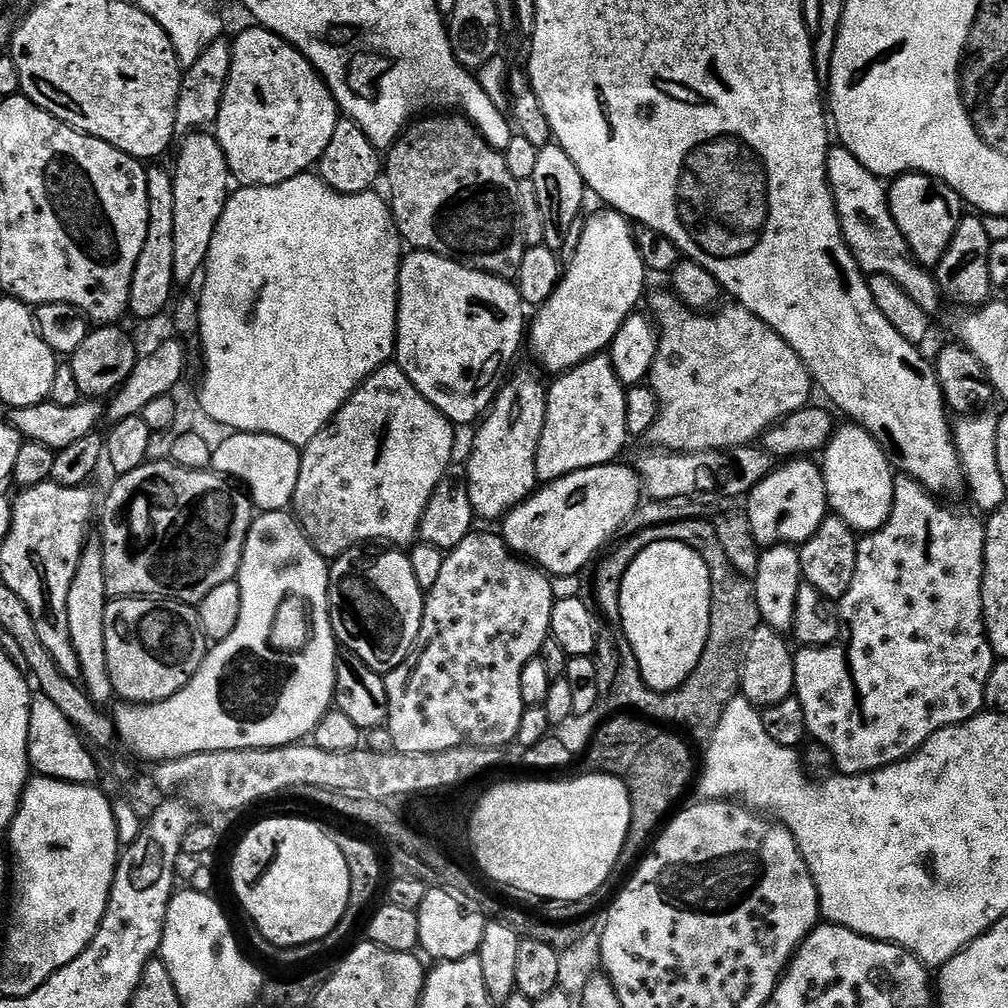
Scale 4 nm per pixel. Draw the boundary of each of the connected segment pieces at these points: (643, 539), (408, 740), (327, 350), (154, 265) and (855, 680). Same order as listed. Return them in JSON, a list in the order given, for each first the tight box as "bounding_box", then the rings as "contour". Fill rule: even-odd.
[{"bounding_box":[596,520,726,622],"contour":[[[676,520],[673,524],[660,524],[657,528],[644,528],[641,532],[633,534],[629,540],[624,540],[600,565],[596,568],[596,604],[604,611],[604,616],[612,622],[619,621],[620,618],[620,587],[624,581],[624,570],[629,568],[634,562],[634,558],[646,546],[650,546],[659,540],[669,540],[670,542],[682,542],[690,547],[706,562],[706,566],[712,572],[712,584],[720,584],[720,572],[724,572],[724,559],[726,550],[722,550],[722,542],[718,542],[715,523],[704,520]]]},{"bounding_box":[384,530,554,754],"contour":[[[473,530],[457,548],[451,549],[442,562],[442,575],[432,588],[427,589],[424,598],[424,617],[420,627],[420,637],[416,640],[416,647],[398,666],[384,676],[388,691],[388,722],[386,732],[392,735],[391,747],[397,752],[410,754],[430,754],[442,750],[454,750],[454,746],[490,746],[503,749],[504,744],[516,740],[518,730],[522,726],[522,714],[525,710],[522,698],[522,670],[526,670],[526,662],[537,659],[544,648],[544,643],[550,640],[551,610],[554,603],[552,594],[552,580],[535,563],[521,558],[508,547],[503,535],[492,532]]]},{"bounding_box":[198,174,402,446],"contour":[[[316,174],[295,176],[286,182],[275,184],[274,186],[266,186],[265,188],[240,186],[229,195],[226,206],[222,210],[222,218],[214,230],[214,240],[210,242],[208,262],[205,264],[202,273],[204,289],[198,292],[198,299],[200,301],[200,331],[198,333],[198,341],[200,340],[201,346],[204,347],[204,360],[208,363],[208,373],[205,374],[204,381],[198,384],[200,404],[204,409],[204,415],[216,422],[222,422],[227,426],[232,426],[236,432],[265,432],[271,436],[282,438],[291,444],[303,446],[310,443],[311,440],[332,421],[332,417],[339,412],[340,407],[351,398],[353,392],[355,392],[368,377],[375,374],[381,366],[389,363],[389,361],[393,359],[396,350],[396,319],[398,318],[398,302],[400,301],[400,262],[402,259],[402,251],[400,252],[400,248],[402,249],[402,241],[399,232],[396,230],[396,222],[392,219],[392,209],[389,201],[385,199],[383,195],[381,196],[382,197],[376,193],[376,190],[359,192],[358,194],[339,192],[331,188],[325,180],[320,179],[319,175]]]},{"bounding_box":[128,168,176,320],"contour":[[[164,168],[147,169],[148,181],[148,229],[146,230],[146,246],[142,246],[142,254],[138,254],[138,266],[134,266],[134,278],[130,282],[130,298],[128,306],[131,315],[140,320],[152,320],[164,307],[173,303],[172,288],[176,284],[174,278],[174,182],[173,173]]]},{"bounding_box":[794,474,996,776],"contour":[[[903,474],[897,475],[896,485],[894,486],[894,506],[892,507],[892,516],[884,523],[878,531],[867,533],[864,537],[859,539],[858,550],[858,563],[855,566],[854,580],[850,584],[850,590],[846,592],[843,598],[838,602],[840,609],[840,639],[837,643],[824,645],[818,648],[805,648],[801,647],[799,651],[795,653],[796,665],[794,666],[794,678],[796,679],[796,699],[802,702],[802,708],[806,710],[806,726],[808,727],[808,735],[819,745],[827,748],[831,757],[834,759],[834,764],[837,764],[839,771],[845,776],[860,776],[863,772],[873,772],[879,768],[885,768],[891,764],[897,764],[900,760],[905,760],[908,756],[913,756],[916,751],[928,741],[935,733],[940,729],[944,729],[948,725],[958,725],[964,720],[977,716],[985,709],[985,686],[989,680],[989,676],[992,673],[993,666],[996,663],[996,655],[992,648],[992,644],[988,640],[987,632],[984,624],[984,607],[982,606],[982,582],[984,581],[984,568],[985,568],[985,530],[986,526],[983,519],[976,515],[974,516],[970,512],[964,512],[962,510],[954,510],[947,508],[944,504],[939,504],[937,497],[928,489],[924,488],[920,484],[919,480],[914,479],[912,476],[906,476]]]}]

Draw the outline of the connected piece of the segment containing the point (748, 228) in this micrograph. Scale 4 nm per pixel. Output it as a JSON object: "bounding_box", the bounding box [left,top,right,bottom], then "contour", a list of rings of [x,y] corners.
{"bounding_box":[678,132,772,260],"contour":[[[722,132],[706,138],[706,144],[698,144],[684,164],[682,184],[678,190],[678,222],[688,238],[700,248],[706,258],[714,260],[740,260],[756,252],[764,240],[772,218],[772,182],[770,164],[754,144],[748,142],[744,132]]]}

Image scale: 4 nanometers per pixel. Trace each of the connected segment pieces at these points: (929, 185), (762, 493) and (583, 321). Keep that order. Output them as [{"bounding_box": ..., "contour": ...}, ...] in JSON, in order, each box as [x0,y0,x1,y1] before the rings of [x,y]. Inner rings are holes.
[{"bounding_box":[888,172,962,266],"contour":[[[909,172],[891,181],[888,205],[894,214],[894,222],[898,222],[898,230],[902,230],[918,262],[925,266],[939,265],[962,219],[960,195],[941,180],[923,176],[920,172]]]},{"bounding_box":[746,458,830,546],"contour":[[[792,458],[781,466],[773,467],[772,473],[746,497],[746,511],[750,528],[761,546],[768,544],[804,544],[818,526],[830,514],[826,482],[819,463],[811,464],[808,458]]]},{"bounding_box":[530,210,646,374],"contour":[[[603,210],[589,215],[585,230],[579,239],[578,250],[563,269],[559,284],[547,301],[538,308],[536,317],[530,320],[530,342],[536,360],[551,374],[569,372],[591,356],[599,356],[611,345],[618,330],[628,316],[637,311],[636,303],[644,296],[646,269],[642,262],[640,246],[636,242],[633,221],[620,212]]]}]

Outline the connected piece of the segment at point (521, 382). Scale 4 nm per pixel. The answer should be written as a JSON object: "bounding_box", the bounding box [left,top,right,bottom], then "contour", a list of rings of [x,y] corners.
{"bounding_box":[466,372,548,521],"contour":[[[520,372],[512,381],[505,383],[496,393],[496,399],[486,415],[479,421],[475,429],[476,437],[472,440],[472,453],[468,456],[466,475],[470,486],[470,506],[482,521],[503,521],[509,512],[524,503],[533,492],[537,491],[536,455],[538,442],[542,438],[542,426],[546,422],[546,406],[548,393],[543,384],[532,372]]]}

